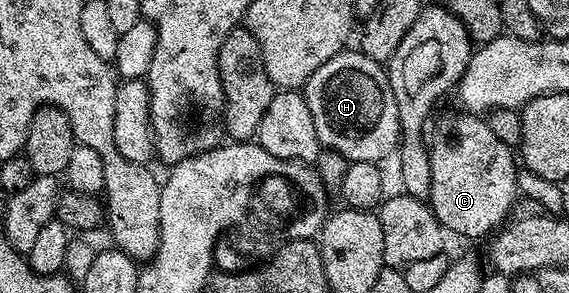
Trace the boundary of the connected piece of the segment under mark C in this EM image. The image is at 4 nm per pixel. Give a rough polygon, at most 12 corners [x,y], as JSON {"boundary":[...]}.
{"boundary":[[483,117],[430,138],[430,205],[445,231],[480,238],[518,197],[513,147]]}

